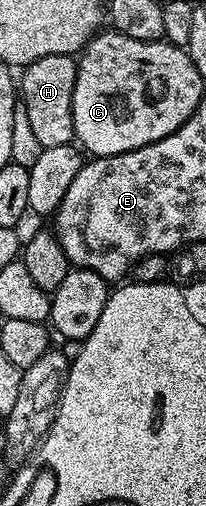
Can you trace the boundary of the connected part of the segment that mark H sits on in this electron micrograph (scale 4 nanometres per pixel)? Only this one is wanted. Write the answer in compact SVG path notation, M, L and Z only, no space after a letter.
M70 54L43 55L43 59L35 59L24 66L22 77L19 77L19 104L26 108L28 122L32 133L39 139L42 149L63 147L74 140L73 132L73 92L77 78L77 61Z

